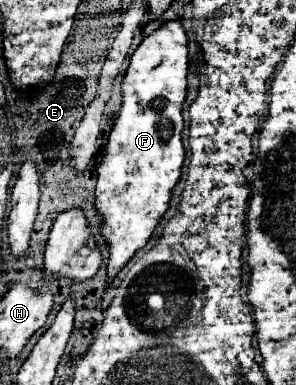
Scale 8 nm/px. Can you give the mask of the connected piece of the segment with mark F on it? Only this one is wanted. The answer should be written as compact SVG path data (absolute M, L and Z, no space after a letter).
M175 17L171 21L165 21L159 29L149 33L139 47L135 49L131 63L127 67L127 73L121 83L121 95L123 103L115 117L105 153L101 157L101 163L97 165L97 193L95 193L95 207L99 215L103 215L103 235L109 243L109 283L117 275L117 271L133 257L137 249L141 249L147 239L151 237L155 225L159 223L161 215L169 207L171 189L179 181L181 165L185 159L185 149L181 141L183 131L183 117L181 107L187 97L187 65L189 65L189 53L187 53L187 33L183 29L183 19Z

